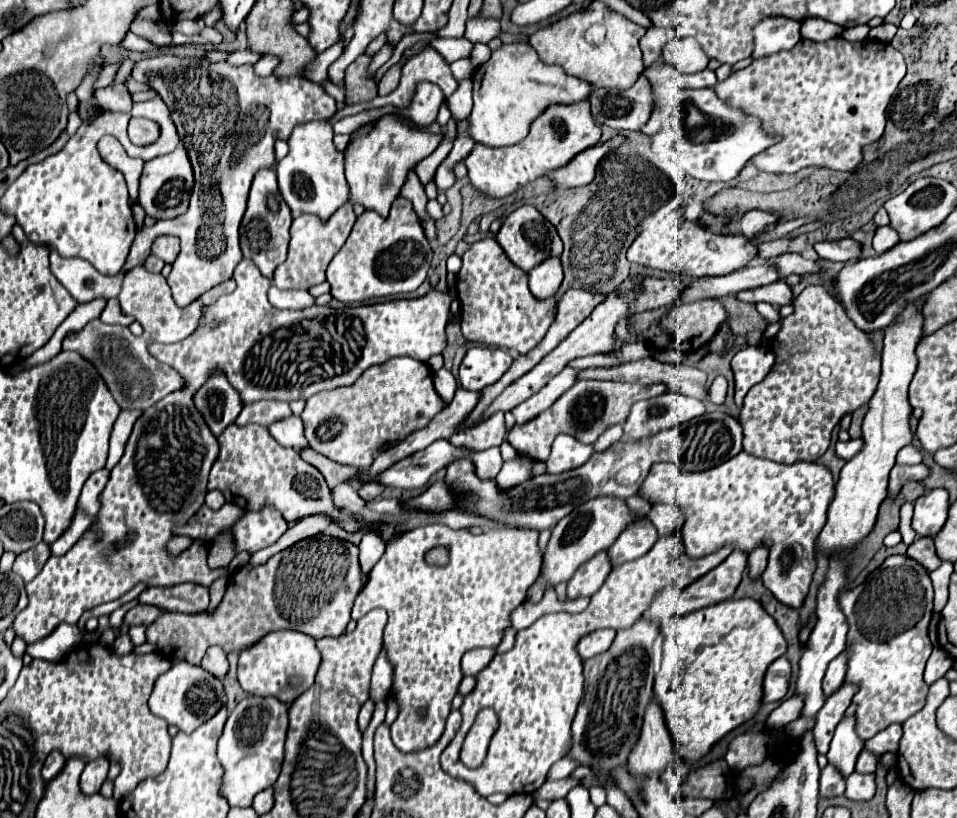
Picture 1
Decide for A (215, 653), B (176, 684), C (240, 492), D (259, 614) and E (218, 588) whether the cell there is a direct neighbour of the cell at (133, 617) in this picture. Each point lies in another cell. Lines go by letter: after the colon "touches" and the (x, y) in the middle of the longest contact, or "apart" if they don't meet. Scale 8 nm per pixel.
A: apart
B: apart
C: apart
D: touches (155, 620)
E: apart

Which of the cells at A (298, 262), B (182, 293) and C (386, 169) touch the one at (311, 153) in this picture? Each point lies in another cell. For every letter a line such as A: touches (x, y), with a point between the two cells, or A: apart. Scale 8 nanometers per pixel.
A: touches (320, 217)
B: touches (304, 123)
C: touches (346, 177)

